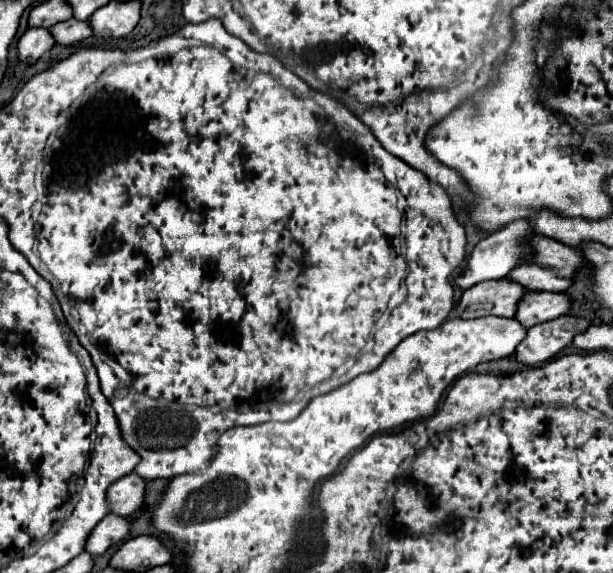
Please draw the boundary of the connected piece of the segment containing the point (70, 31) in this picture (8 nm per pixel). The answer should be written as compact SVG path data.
M71 17L63 23L57 23L55 27L51 27L51 33L53 33L55 41L61 45L71 45L75 41L81 41L81 39L87 39L93 35L89 21L79 23L79 19L75 19L75 17Z

